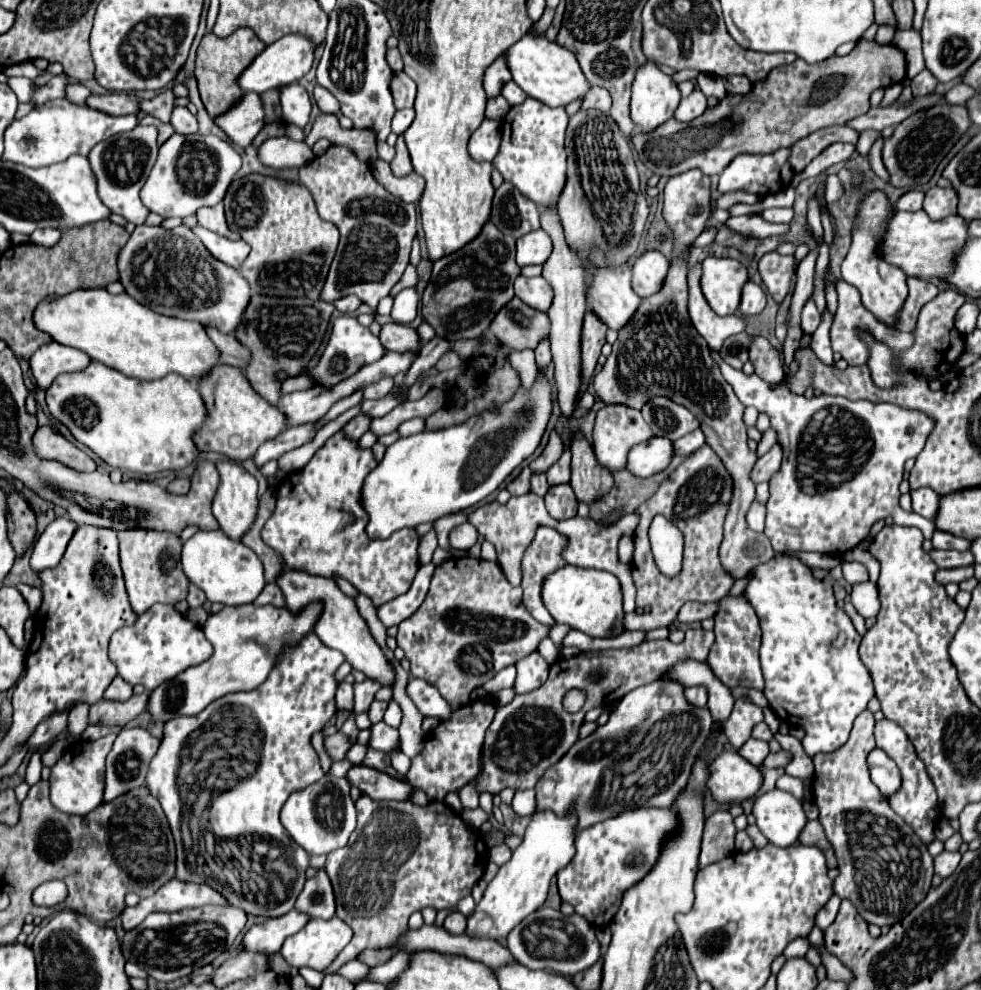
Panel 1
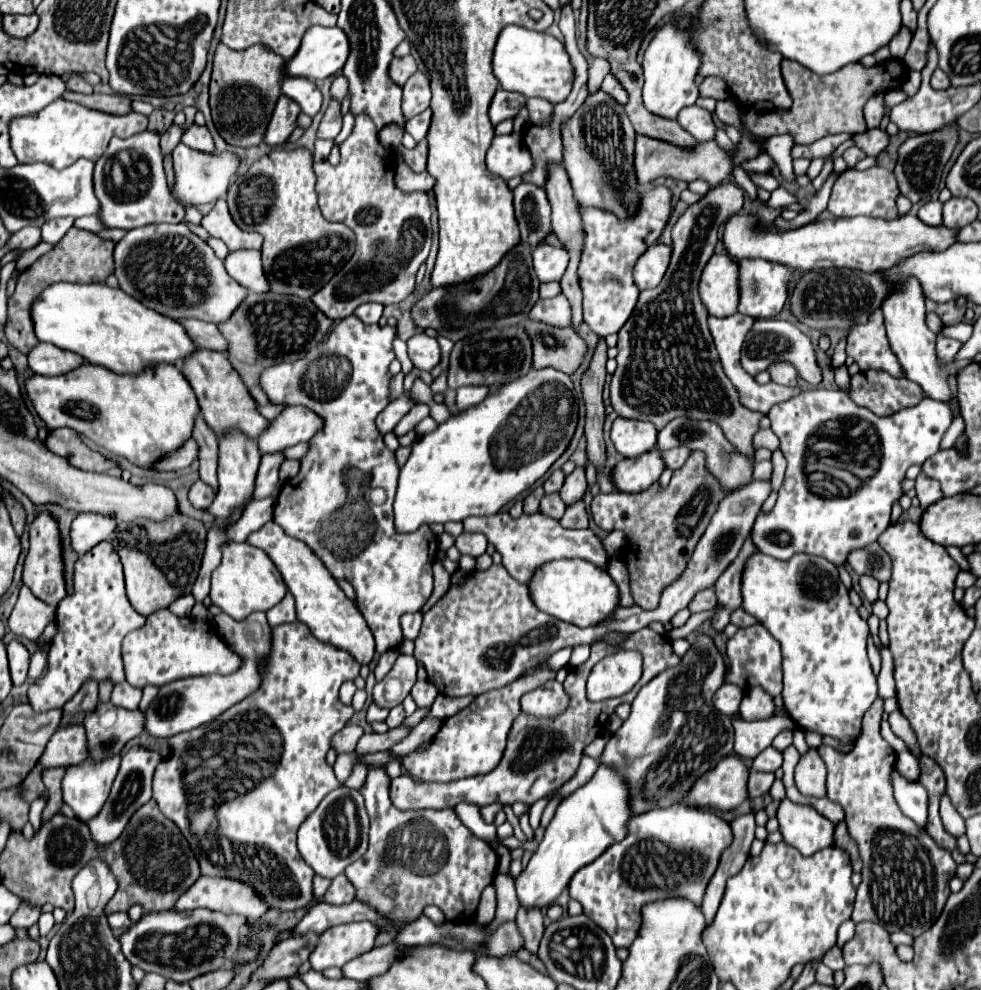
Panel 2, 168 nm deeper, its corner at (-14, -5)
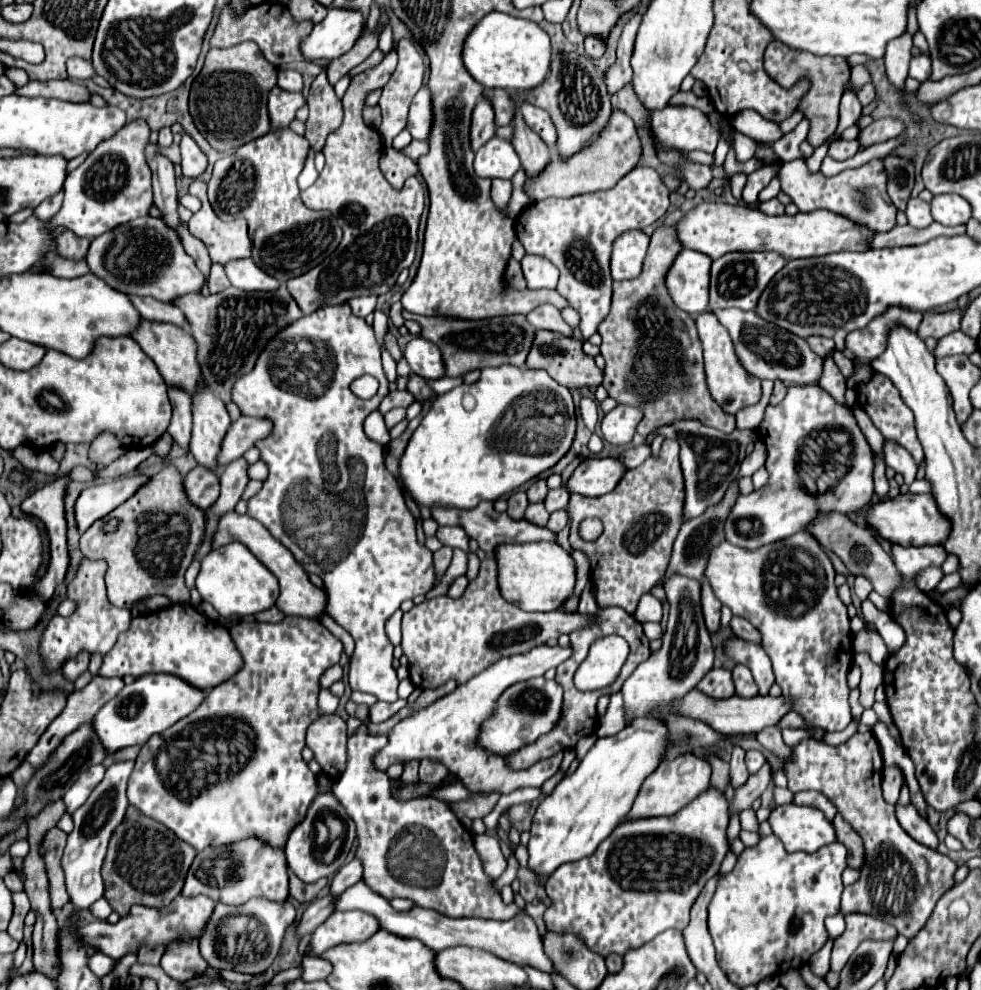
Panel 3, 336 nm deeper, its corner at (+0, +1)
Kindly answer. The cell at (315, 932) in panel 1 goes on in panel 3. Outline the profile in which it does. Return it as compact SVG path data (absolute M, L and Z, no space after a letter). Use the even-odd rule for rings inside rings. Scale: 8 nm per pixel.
M336 910L312 936L312 950L320 954L338 944L362 942L380 930L380 922L362 910Z

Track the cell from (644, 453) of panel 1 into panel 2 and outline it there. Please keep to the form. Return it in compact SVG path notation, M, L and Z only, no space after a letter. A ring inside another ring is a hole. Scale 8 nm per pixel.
M654 448L638 458L628 458L618 462L612 478L618 490L640 492L640 490L648 490L660 478L664 468L666 464L664 464L662 450Z

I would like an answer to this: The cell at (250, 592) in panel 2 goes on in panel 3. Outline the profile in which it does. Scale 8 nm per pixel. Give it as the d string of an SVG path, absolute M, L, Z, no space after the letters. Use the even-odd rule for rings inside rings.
M238 542L212 550L202 558L202 570L196 578L196 588L202 594L202 600L212 604L214 610L224 618L254 616L262 610L272 608L278 598L276 578L266 566L262 566L262 562L254 558L254 554L250 556L248 550Z

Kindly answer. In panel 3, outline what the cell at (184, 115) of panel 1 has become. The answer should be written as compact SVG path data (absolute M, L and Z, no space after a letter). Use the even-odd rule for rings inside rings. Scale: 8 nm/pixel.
M188 134L182 136L180 150L182 150L182 174L186 178L198 178L200 174L204 174L208 158L202 154L202 150L198 150L198 144L194 144Z

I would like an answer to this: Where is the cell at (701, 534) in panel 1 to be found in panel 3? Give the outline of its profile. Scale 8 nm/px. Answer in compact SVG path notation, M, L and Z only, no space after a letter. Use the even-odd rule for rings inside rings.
M664 440L658 458L650 456L642 466L634 470L626 470L618 486L598 498L582 498L578 494L570 496L570 502L566 506L568 520L570 520L570 546L572 550L580 550L586 554L590 562L590 580L594 582L594 598L598 608L606 606L620 606L628 614L634 614L638 600L642 594L650 592L652 586L656 586L668 568L668 560L672 554L672 544L674 538L678 536L678 530L682 526L682 498L684 498L684 480L682 480L682 470L680 470L680 460L678 460L680 446L674 440ZM596 516L604 524L604 532L596 542L584 542L578 538L578 524L588 518Z

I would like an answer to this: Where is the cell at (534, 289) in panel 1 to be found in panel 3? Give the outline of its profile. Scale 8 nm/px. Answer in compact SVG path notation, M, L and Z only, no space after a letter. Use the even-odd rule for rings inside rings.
M552 304L538 306L538 310L532 310L526 318L538 330L552 330L552 332L558 332L562 336L572 336L572 328L564 322L560 310L554 308Z

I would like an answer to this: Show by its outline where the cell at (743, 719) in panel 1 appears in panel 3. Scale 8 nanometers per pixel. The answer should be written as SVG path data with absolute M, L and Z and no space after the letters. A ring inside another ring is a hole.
M738 664L734 670L734 684L736 684L736 694L742 696L742 698L750 698L750 696L756 696L758 694L758 686L752 678L752 672L748 670L748 666L744 664Z

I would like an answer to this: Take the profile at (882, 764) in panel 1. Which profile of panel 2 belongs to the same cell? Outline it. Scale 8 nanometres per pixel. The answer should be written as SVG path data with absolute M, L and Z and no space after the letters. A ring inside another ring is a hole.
M896 768L890 774L890 782L892 782L892 788L894 788L896 804L902 810L902 814L912 818L916 824L924 826L924 820L928 816L926 788L920 782L904 778Z

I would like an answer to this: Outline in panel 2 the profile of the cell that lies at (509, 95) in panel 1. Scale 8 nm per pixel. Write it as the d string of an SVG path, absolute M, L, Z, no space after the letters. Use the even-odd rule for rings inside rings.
M528 98L526 108L530 112L530 120L534 124L546 124L550 114L552 114L552 104L544 98Z

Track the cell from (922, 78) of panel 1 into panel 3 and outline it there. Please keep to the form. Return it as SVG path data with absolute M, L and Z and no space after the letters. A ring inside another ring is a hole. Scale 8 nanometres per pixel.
M926 54L912 56L912 60L910 60L910 72L908 72L910 78L916 78L918 82L924 82L924 80L928 80L930 70L932 70L930 68L930 58Z

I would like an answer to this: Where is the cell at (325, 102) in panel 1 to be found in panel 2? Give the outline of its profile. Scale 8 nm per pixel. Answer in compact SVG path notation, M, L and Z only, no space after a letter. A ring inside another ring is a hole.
M338 76L338 78L332 82L330 94L332 94L332 98L334 98L336 102L342 102L342 100L344 100L344 96L348 94L346 90L348 90L348 82L344 80L344 76Z

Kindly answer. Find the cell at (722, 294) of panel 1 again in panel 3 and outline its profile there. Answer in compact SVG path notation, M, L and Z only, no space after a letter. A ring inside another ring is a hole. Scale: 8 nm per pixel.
M680 250L666 274L666 288L674 304L688 312L700 314L708 308L710 258L694 250Z

